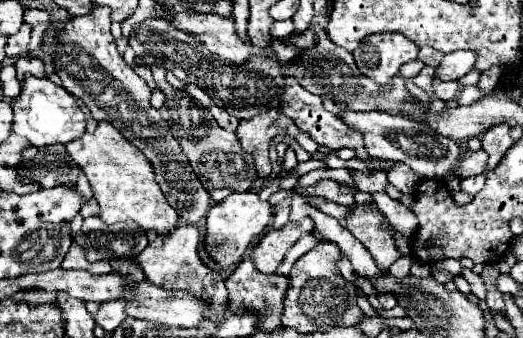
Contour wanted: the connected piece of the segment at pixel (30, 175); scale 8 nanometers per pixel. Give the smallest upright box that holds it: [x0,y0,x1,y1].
[19,145,79,187]

